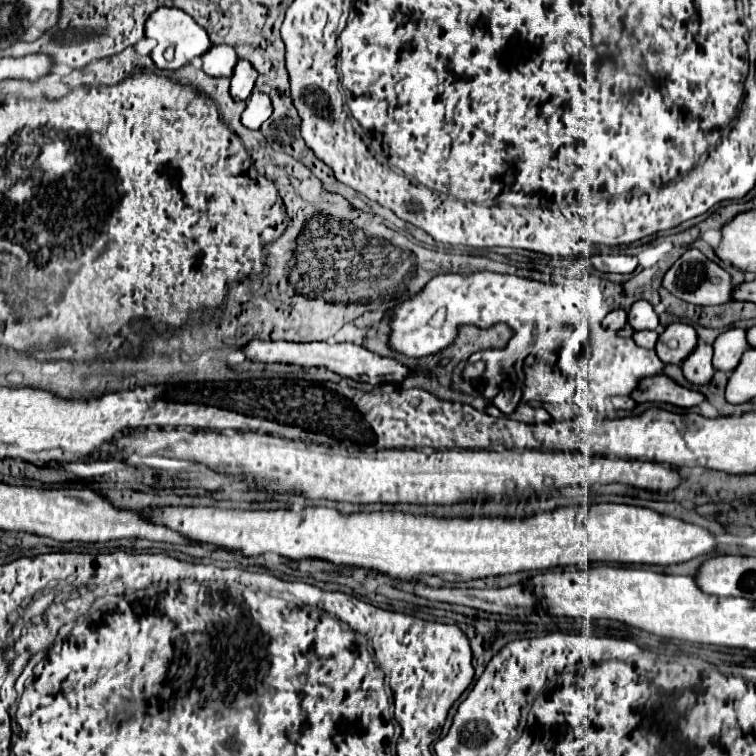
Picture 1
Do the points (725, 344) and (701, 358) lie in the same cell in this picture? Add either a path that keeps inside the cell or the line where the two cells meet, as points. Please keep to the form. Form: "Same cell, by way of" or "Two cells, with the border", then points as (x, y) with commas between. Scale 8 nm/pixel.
Two cells, with the border (711, 345), (713, 347), (712, 365), (715, 367), (716, 371)

